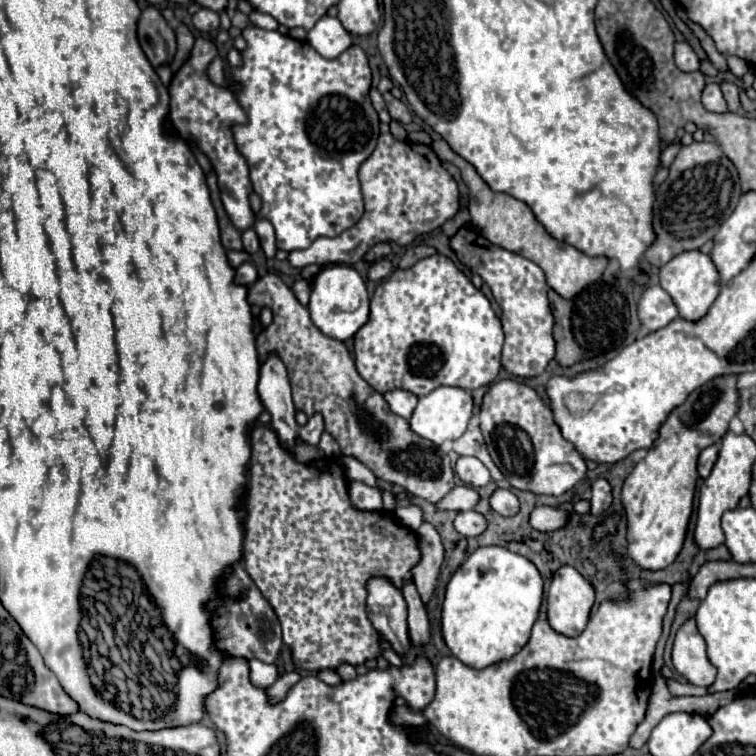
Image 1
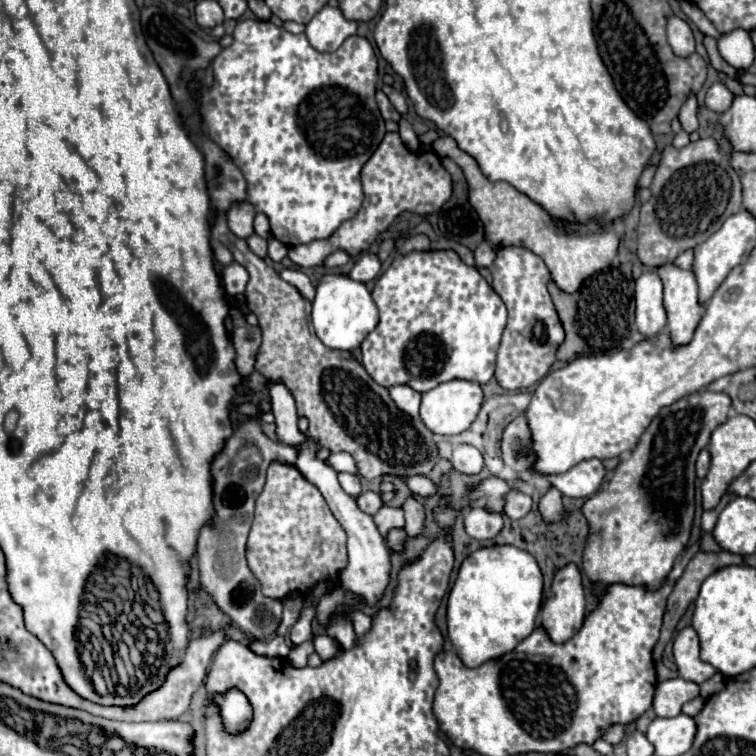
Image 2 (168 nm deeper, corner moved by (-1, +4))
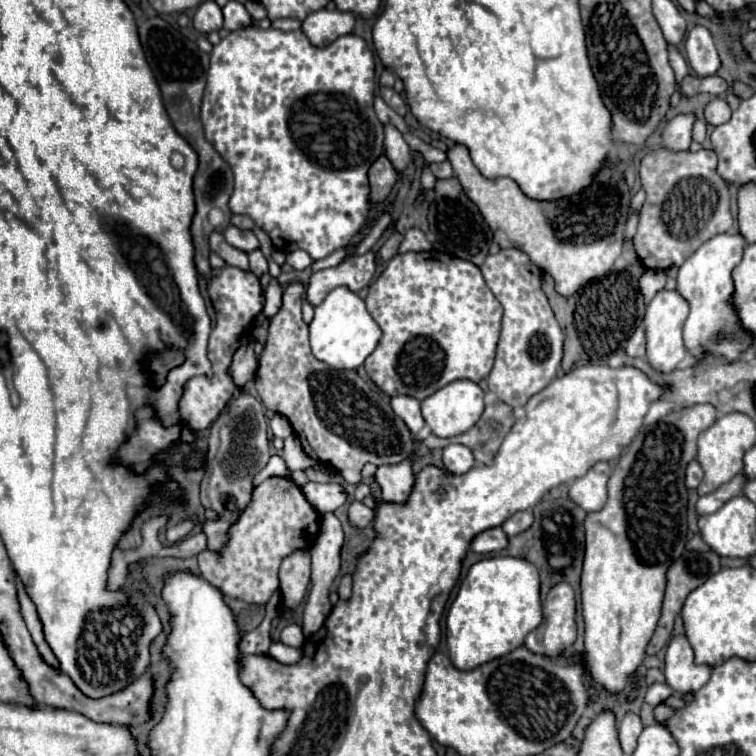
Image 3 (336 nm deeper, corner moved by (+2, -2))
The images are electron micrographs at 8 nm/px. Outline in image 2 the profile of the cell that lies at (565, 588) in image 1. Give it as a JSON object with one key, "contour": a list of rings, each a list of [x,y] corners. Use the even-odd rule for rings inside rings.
{"contour":[[[566,564],[554,574],[552,592],[540,612],[540,624],[554,642],[566,642],[580,630],[584,612],[586,596],[580,570],[576,564]]]}

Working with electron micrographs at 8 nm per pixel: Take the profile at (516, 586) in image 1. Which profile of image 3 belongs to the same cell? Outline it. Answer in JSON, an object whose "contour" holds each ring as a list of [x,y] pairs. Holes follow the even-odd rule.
{"contour":[[[513,556],[485,558],[471,566],[447,612],[449,658],[459,670],[473,670],[523,646],[525,636],[539,624],[541,598],[537,568],[531,562]]]}

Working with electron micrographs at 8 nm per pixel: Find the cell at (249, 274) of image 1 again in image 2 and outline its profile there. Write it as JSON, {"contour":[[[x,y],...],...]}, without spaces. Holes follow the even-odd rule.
{"contour":[[[232,262],[230,266],[226,266],[222,270],[222,280],[224,280],[224,286],[226,286],[226,292],[236,296],[238,300],[244,300],[244,288],[246,288],[246,282],[248,282],[248,270],[238,264],[238,262]]]}

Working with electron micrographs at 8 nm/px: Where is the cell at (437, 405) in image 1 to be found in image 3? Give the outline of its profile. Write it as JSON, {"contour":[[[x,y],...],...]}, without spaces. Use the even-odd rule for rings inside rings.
{"contour":[[[457,380],[457,382],[451,382],[449,386],[443,386],[441,390],[437,390],[437,394],[431,394],[429,398],[425,398],[421,402],[421,412],[423,412],[427,426],[431,428],[431,432],[435,436],[451,438],[451,436],[457,436],[457,434],[463,434],[465,430],[469,430],[483,414],[483,406],[485,404],[483,404],[481,386],[471,380]]]}

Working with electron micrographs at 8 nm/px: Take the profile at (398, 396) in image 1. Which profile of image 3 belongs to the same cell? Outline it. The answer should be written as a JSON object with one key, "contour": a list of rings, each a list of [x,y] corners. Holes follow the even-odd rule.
{"contour":[[[405,396],[391,398],[393,412],[405,422],[405,426],[411,430],[411,434],[417,434],[425,426],[425,420],[421,416],[421,408],[419,406],[421,404],[415,398],[405,398]]]}

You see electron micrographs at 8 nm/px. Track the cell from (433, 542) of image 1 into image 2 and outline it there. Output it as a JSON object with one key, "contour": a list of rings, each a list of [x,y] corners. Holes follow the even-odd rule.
{"contour":[[[412,496],[404,502],[404,514],[406,514],[406,532],[410,538],[416,538],[424,530],[424,508],[420,502],[416,502]]]}

